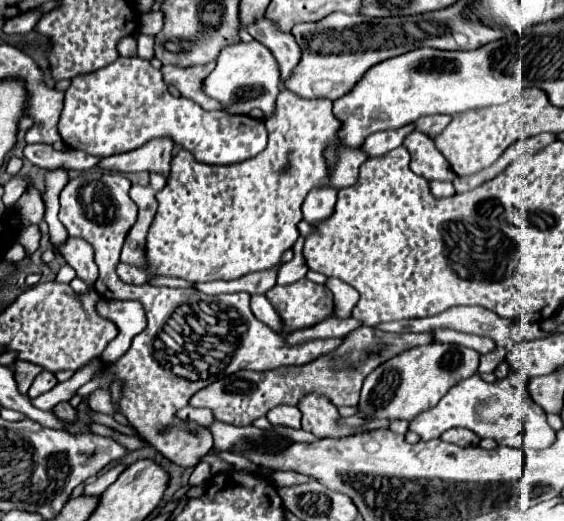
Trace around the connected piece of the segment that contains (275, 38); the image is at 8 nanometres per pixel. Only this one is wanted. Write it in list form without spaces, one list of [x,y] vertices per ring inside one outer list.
[[[261,18],[255,24],[249,24],[247,32],[273,52],[281,68],[281,80],[285,80],[301,58],[301,52],[293,34],[283,32],[273,20],[267,20],[267,18]]]

